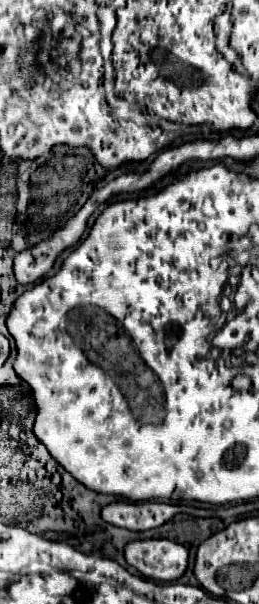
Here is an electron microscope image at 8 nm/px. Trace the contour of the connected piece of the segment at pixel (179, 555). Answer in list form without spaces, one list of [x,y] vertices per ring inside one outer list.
[[[136,540],[126,546],[126,562],[158,582],[174,582],[188,570],[190,552],[172,540]]]

